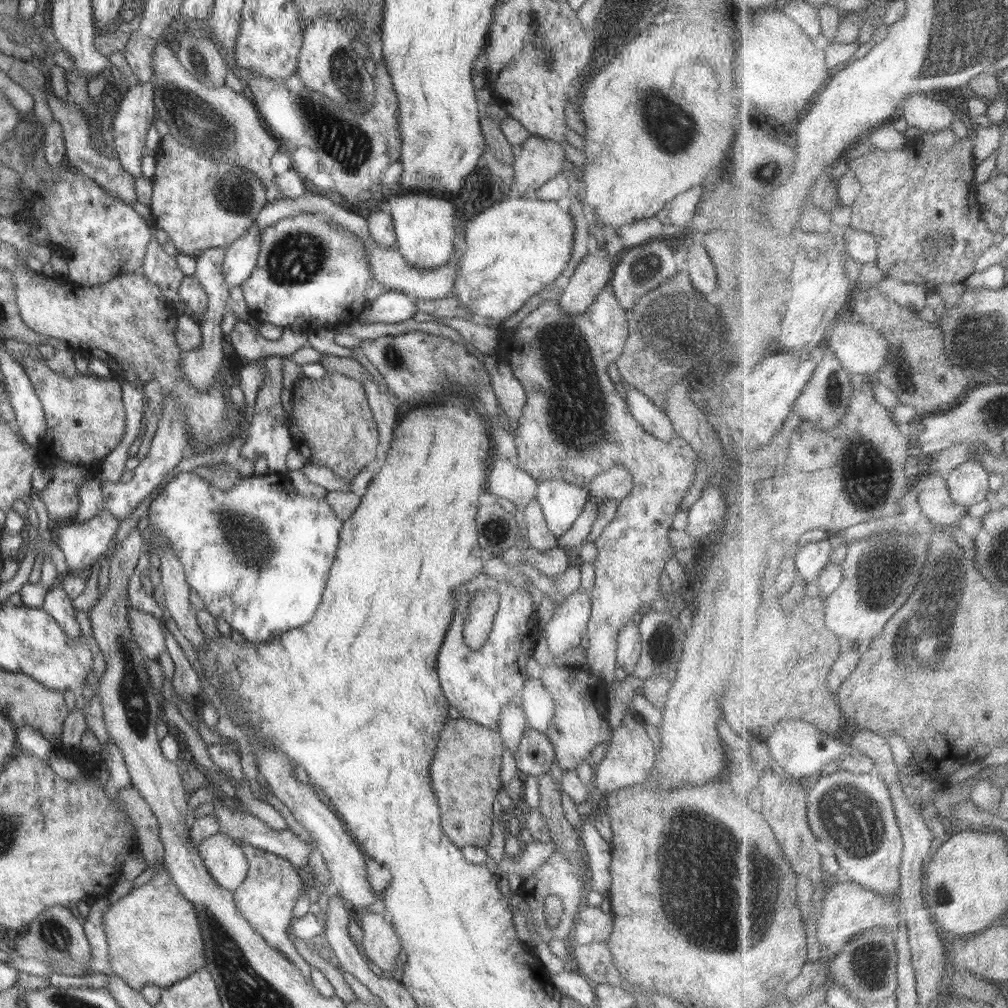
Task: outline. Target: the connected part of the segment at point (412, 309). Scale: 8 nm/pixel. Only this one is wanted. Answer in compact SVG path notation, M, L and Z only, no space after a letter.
M385 290L378 295L370 306L359 315L359 322L384 322L384 324L396 324L412 318L417 312L417 306L404 293L398 290Z

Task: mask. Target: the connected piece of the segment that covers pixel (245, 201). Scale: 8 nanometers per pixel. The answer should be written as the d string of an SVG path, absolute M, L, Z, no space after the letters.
M172 135L161 138L154 155L156 174L152 183L152 201L150 201L153 224L169 235L180 254L196 258L204 250L211 248L226 249L238 238L247 234L255 222L258 212L270 201L269 193L262 181L242 167L232 165L227 160L218 160L215 155L208 156L180 144Z

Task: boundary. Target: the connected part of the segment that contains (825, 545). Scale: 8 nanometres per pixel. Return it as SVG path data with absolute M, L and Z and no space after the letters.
M829 539L812 542L798 551L798 558L795 556L793 559L798 560L797 568L806 583L815 583L820 578L832 560L832 552L834 548Z

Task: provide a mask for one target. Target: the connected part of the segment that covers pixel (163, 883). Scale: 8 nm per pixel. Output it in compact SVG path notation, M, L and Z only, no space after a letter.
M164 863L152 867L158 867L158 871L148 883L131 889L117 902L107 903L103 915L109 968L138 992L149 985L159 988L176 985L206 964L195 907L184 898Z

